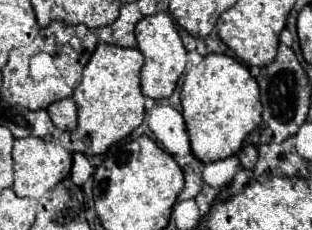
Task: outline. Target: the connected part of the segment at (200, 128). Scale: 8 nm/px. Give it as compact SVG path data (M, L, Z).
M222 53L206 55L198 65L190 67L184 77L182 89L182 115L186 119L192 153L202 161L224 159L242 148L242 141L258 129L262 121L260 88L250 75L248 67Z

